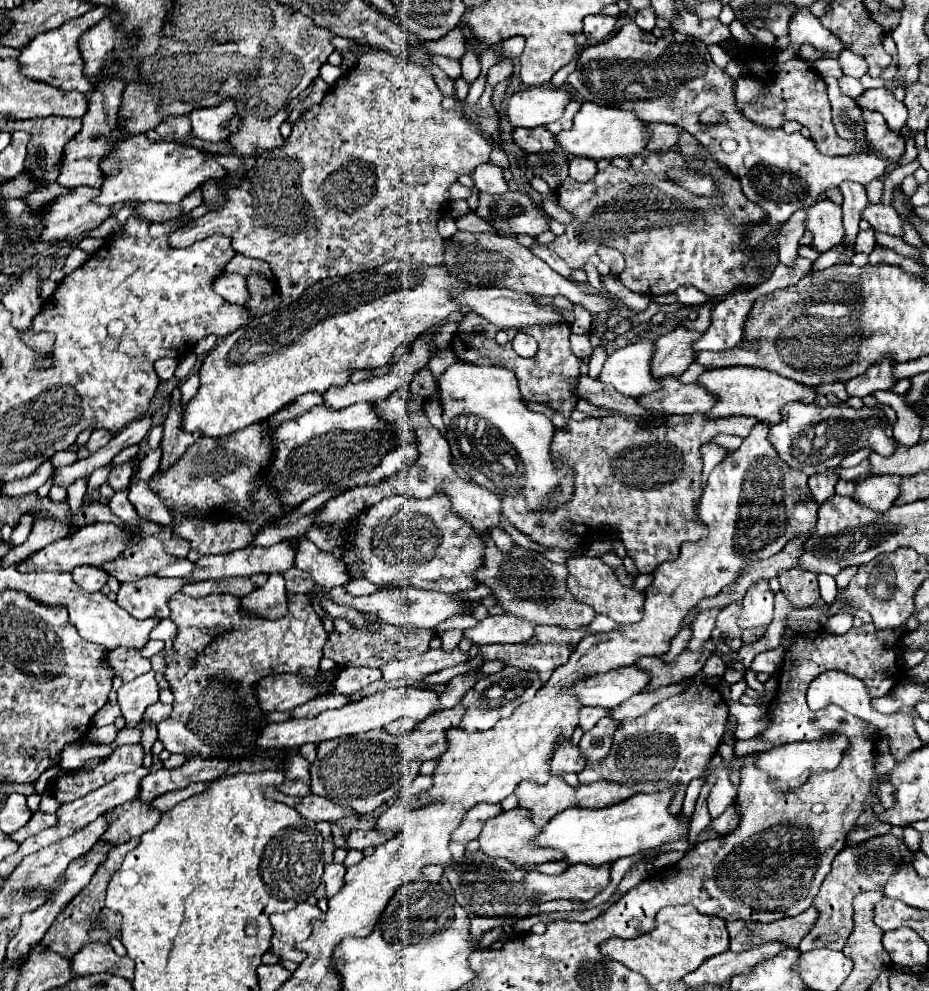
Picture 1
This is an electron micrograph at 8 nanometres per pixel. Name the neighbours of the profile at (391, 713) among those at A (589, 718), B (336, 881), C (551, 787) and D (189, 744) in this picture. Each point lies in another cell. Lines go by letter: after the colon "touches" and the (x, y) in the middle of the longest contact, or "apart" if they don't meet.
A: apart
B: apart
C: apart
D: touches (255, 737)

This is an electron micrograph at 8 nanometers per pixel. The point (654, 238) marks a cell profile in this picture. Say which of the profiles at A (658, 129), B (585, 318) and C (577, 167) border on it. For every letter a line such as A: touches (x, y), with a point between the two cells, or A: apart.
A: touches (659, 151)
B: apart
C: touches (583, 181)

